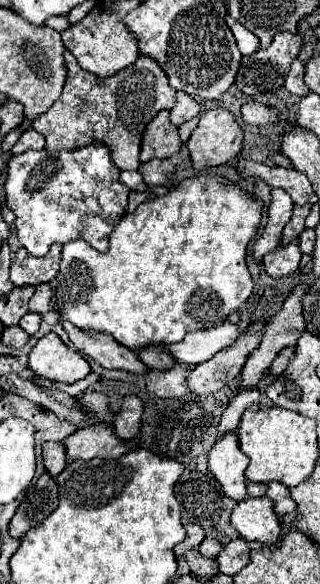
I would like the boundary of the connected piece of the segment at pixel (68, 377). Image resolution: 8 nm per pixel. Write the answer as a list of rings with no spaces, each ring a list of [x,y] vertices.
[[[47,333],[29,353],[27,367],[41,379],[57,383],[75,383],[89,375],[89,363],[69,349],[55,333]]]

